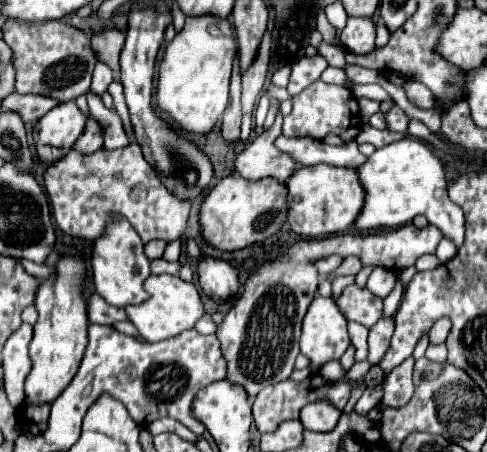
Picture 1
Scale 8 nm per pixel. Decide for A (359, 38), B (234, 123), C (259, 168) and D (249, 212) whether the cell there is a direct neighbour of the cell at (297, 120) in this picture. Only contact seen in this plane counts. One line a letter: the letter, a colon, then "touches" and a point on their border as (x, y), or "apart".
A: apart
B: apart
C: touches (281, 125)
D: apart

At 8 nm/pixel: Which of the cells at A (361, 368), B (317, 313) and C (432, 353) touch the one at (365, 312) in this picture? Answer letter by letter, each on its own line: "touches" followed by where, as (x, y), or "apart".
A: apart
B: touches (340, 310)
C: apart

